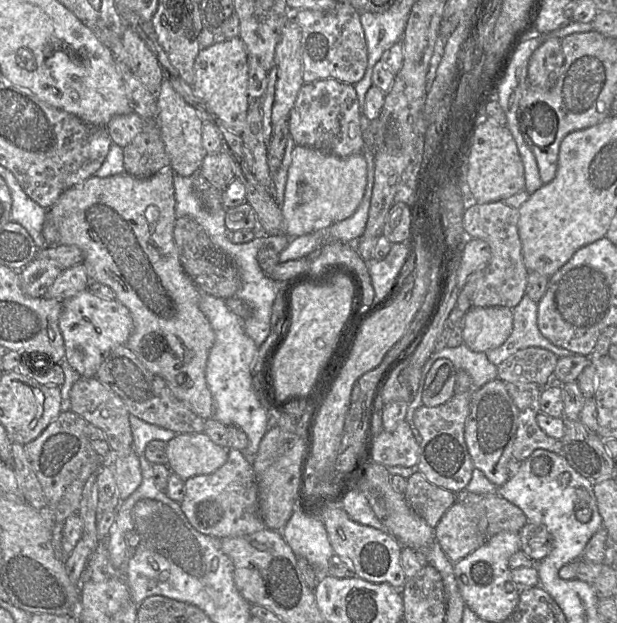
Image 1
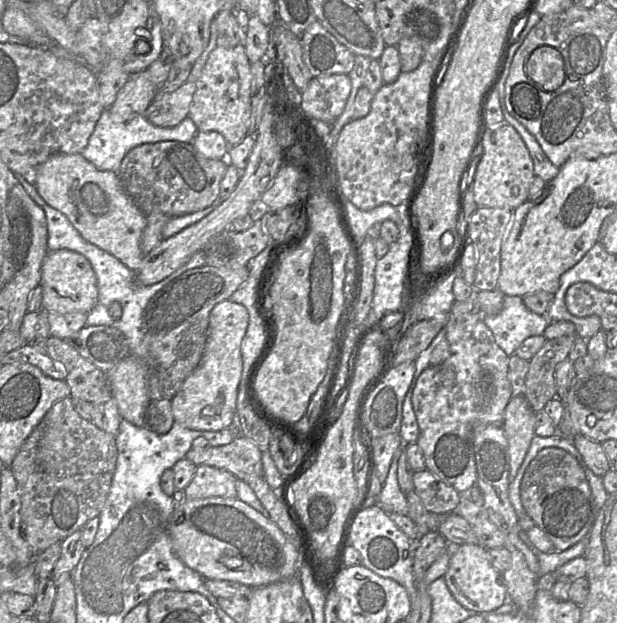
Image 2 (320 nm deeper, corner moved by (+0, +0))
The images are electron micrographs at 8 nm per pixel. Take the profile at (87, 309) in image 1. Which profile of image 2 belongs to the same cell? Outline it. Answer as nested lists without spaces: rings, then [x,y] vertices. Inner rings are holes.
[[[71,250],[47,252],[42,264],[40,286],[42,309],[46,312],[88,313],[98,303],[97,278],[91,264],[83,255]]]

